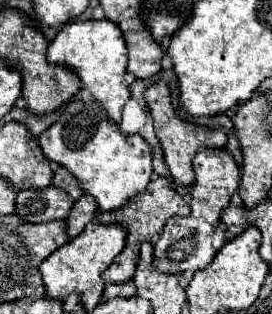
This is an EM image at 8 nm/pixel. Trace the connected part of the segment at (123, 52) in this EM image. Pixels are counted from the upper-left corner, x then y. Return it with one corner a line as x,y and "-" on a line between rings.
89,19
89,21
71,21
63,25
63,29
49,43
47,61
53,65
73,69
79,75
83,87
91,91
93,99
103,103
103,107
107,109
109,117
115,123
121,123
121,111
131,93
123,79
127,73
127,45
121,29
115,23
111,23
109,19
99,21

